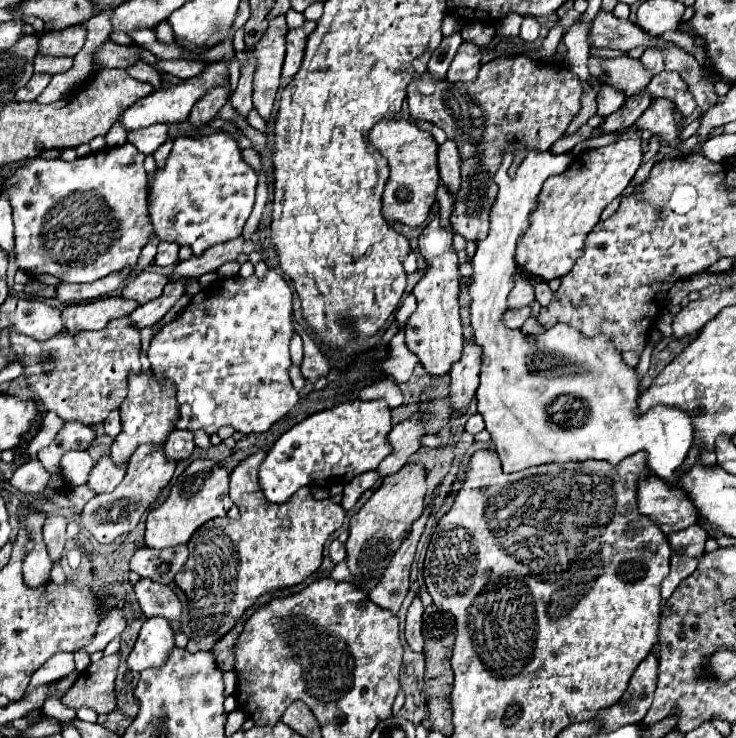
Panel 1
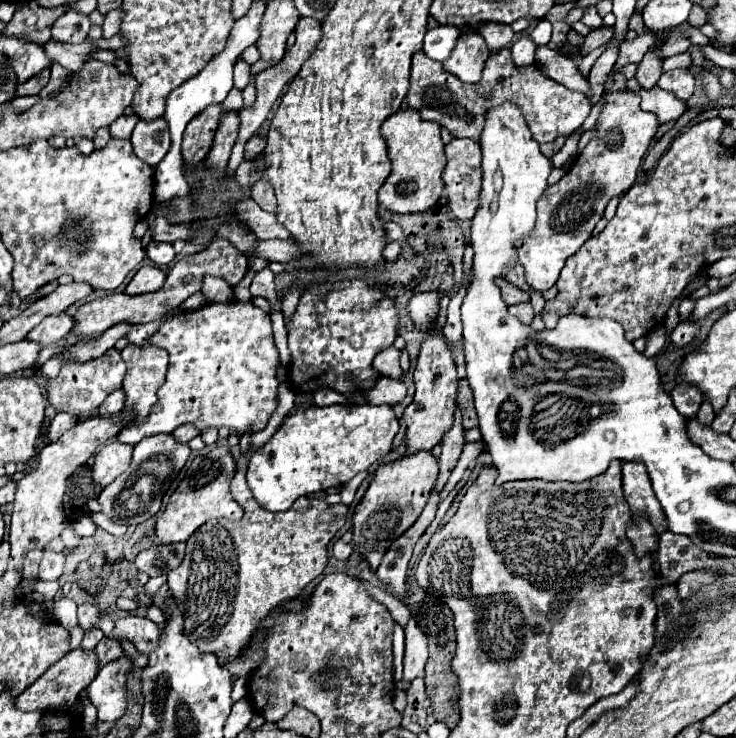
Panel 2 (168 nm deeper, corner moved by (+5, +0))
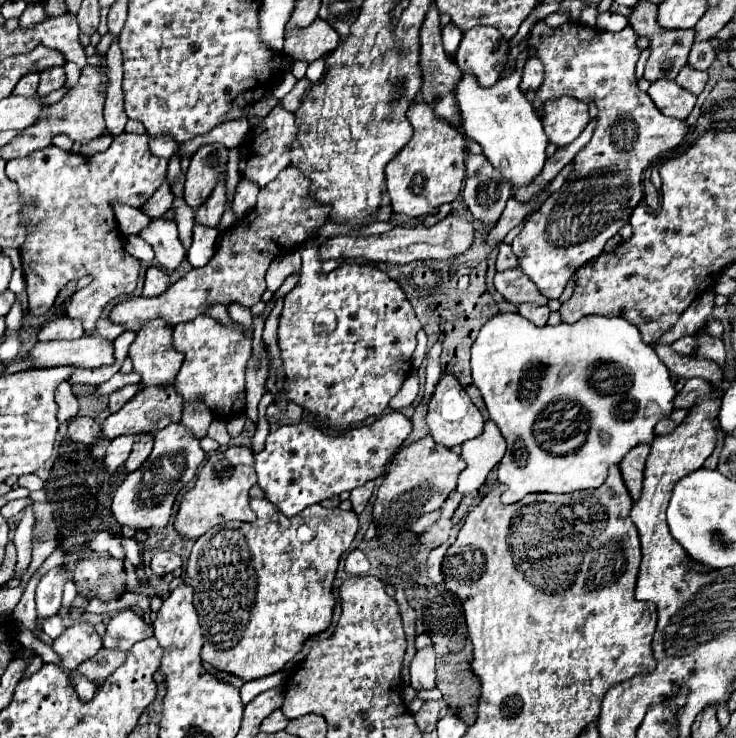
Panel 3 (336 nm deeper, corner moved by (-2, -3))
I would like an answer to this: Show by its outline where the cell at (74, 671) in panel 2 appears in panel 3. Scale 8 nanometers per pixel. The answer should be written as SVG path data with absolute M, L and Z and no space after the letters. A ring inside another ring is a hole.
M102 648L96 658L90 658L88 662L80 664L78 672L84 674L84 676L88 676L92 682L106 680L118 666L124 664L124 660L126 660L126 652Z

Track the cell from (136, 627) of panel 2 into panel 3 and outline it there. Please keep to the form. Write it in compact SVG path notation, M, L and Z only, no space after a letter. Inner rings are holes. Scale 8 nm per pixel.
M132 610L118 612L110 618L104 634L104 646L112 650L130 650L136 642L152 636L152 626L146 626L142 616Z

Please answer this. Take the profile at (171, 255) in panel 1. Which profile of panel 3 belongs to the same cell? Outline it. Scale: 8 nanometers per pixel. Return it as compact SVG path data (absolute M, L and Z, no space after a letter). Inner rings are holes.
M152 218L150 224L140 230L138 236L154 248L156 264L166 270L178 268L178 264L186 258L186 250L178 238L178 228L174 220Z

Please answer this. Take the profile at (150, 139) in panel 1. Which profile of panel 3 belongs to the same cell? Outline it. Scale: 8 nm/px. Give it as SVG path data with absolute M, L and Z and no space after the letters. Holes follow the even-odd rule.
M158 136L158 138L150 138L150 148L152 148L152 154L156 154L156 156L172 158L178 144L170 136Z

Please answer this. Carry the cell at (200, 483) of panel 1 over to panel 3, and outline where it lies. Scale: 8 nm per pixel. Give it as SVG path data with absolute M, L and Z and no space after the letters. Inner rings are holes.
M234 446L228 450L214 452L202 466L198 480L180 502L180 510L174 520L174 528L184 538L200 538L212 526L230 520L254 522L256 514L250 510L250 488L258 482L254 472L254 452L248 446Z

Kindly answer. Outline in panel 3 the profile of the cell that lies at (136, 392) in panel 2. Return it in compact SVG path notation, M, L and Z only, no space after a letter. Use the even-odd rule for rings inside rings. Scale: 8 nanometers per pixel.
M164 320L146 322L130 346L130 358L134 372L142 374L142 386L166 386L172 384L184 354L174 350L172 326Z

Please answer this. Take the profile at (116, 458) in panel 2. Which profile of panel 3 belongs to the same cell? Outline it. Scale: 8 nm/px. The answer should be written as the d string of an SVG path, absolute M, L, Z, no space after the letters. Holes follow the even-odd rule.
M144 434L140 440L136 440L134 448L132 448L132 452L130 452L130 456L128 456L126 464L124 464L126 470L134 472L136 468L140 468L142 462L150 456L152 448L154 448L154 436L152 434Z

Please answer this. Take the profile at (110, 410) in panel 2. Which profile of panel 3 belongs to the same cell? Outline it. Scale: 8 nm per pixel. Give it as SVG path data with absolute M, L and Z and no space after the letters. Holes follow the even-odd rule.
M132 384L132 386L124 386L124 388L116 390L116 392L112 392L110 394L110 412L118 412L138 390L140 390L140 386Z

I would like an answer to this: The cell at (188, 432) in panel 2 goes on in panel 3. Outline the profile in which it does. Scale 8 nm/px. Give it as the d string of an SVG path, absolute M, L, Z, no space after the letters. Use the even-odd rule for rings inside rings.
M194 400L194 402L188 402L184 406L182 424L186 428L190 428L198 438L204 438L206 436L208 426L210 426L212 420L214 420L214 414L212 414L212 410L208 410L208 406L204 402Z

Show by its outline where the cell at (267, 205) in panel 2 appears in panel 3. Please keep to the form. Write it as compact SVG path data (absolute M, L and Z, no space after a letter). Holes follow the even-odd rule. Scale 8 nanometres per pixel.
M288 166L278 174L276 180L260 190L256 208L221 234L215 254L204 268L190 270L160 296L132 296L116 304L110 312L110 320L136 332L142 324L156 318L166 320L170 326L190 322L196 316L206 314L216 304L228 306L236 302L252 308L256 302L260 302L266 290L264 276L274 258L304 244L312 232L320 230L328 222L328 218L330 206L324 206L312 198L312 184L304 172L300 168Z

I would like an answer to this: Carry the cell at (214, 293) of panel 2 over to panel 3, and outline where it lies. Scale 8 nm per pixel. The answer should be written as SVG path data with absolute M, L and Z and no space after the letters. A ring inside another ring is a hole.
M230 304L228 306L228 312L230 312L230 318L234 322L240 322L246 331L247 336L252 336L254 332L254 326L252 326L252 314L248 308L240 306L240 304Z

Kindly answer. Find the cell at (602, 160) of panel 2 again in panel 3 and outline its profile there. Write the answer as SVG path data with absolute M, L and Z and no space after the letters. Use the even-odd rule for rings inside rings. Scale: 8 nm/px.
M540 20L528 36L528 46L536 50L536 56L544 64L546 80L544 86L534 96L534 110L538 118L542 118L544 102L556 100L560 96L572 96L582 100L584 104L596 104L598 120L592 134L592 140L574 156L574 170L566 178L560 190L556 190L524 224L522 232L514 238L512 250L520 260L520 268L528 274L528 278L540 288L546 298L560 298L566 288L568 278L574 274L578 266L602 254L604 244L620 232L622 226L628 224L632 210L644 200L644 170L650 162L666 150L676 148L684 136L688 134L688 124L678 118L668 118L660 114L652 98L636 86L636 62L640 58L640 48L636 44L638 34L634 34L632 26L626 26L620 32L608 32L600 28L588 28L584 24L566 22L558 28L550 28L544 20Z

